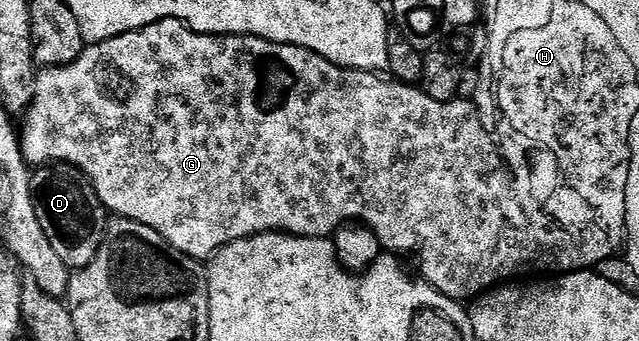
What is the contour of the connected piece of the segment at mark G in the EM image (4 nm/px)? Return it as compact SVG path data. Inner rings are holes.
M163 19L115 39L89 45L81 52L79 59L75 59L75 63L40 70L33 88L33 101L23 114L25 126L22 124L19 132L21 150L30 167L48 167L60 163L80 169L82 175L93 184L93 190L110 214L151 227L151 231L159 234L172 249L186 253L189 257L212 258L223 246L244 237L253 237L256 233L276 231L294 237L329 237L342 226L360 223L376 235L382 250L393 255L410 253L421 268L420 276L430 287L438 289L452 301L462 303L502 283L512 282L514 278L579 273L604 266L605 245L608 241L610 255L613 256L613 249L619 249L613 242L621 227L617 209L608 208L605 217L593 217L593 209L577 205L577 201L573 201L573 193L569 193L569 189L557 181L557 169L553 169L553 157L549 157L549 153L545 153L545 157L536 151L531 151L530 157L521 157L521 153L517 153L517 157L513 157L513 165L505 165L501 149L493 149L493 145L489 145L489 137L485 137L481 118L474 102L472 105L464 99L431 99L431 95L427 95L418 86L403 85L385 75L344 69L303 47L280 45L258 37L194 33L182 21ZM257 87L271 91L271 97L275 97L275 93L277 97L279 93L289 97L289 117L273 123L273 103L265 101L267 93L261 101L263 93L257 93Z

